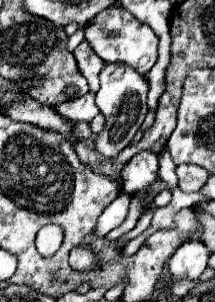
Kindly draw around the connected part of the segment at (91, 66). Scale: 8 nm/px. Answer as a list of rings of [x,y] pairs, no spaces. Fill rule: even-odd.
[[[86,40],[78,45],[73,55],[80,73],[88,80],[88,84],[90,84],[90,90],[98,92],[98,88],[100,88],[98,74],[104,68],[104,60],[98,60],[98,56],[94,56],[94,50],[92,50]]]

